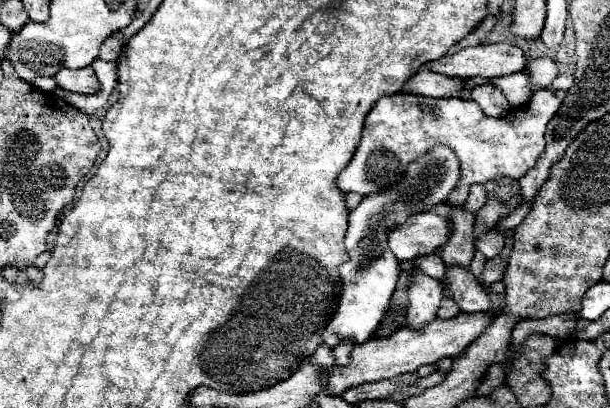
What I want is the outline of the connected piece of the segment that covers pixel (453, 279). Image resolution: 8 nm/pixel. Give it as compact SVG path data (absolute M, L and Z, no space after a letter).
M447 267L445 285L449 287L449 293L459 305L461 313L481 313L491 309L489 293L481 287L471 271L463 267Z

